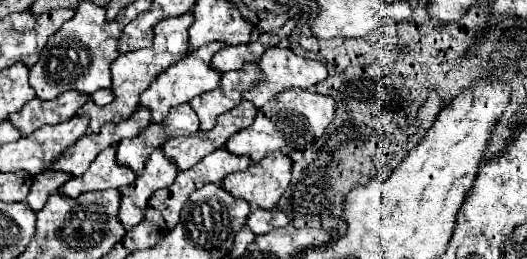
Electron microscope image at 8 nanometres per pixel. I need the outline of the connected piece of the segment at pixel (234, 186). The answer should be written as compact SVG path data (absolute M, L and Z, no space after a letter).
M280 151L264 157L244 171L228 175L222 187L236 199L254 203L260 209L274 209L280 195L286 191L292 175L292 161Z

